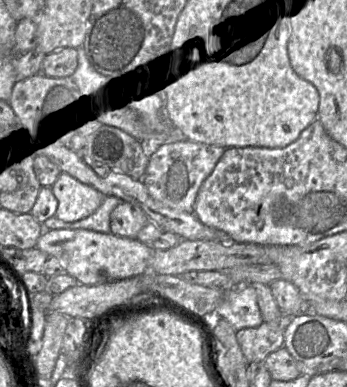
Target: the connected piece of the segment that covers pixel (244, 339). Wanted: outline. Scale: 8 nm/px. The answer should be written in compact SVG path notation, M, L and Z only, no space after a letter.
M264 321L258 327L238 330L236 338L249 363L261 362L284 346L284 324Z

